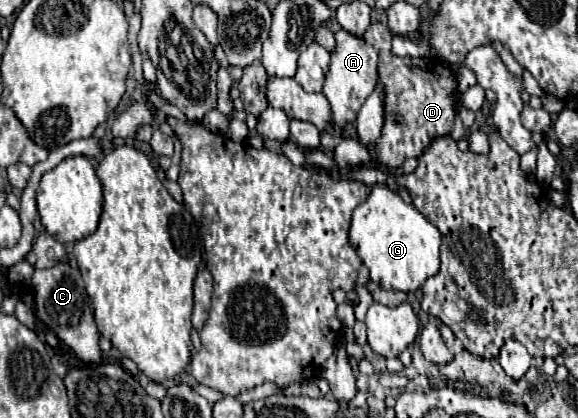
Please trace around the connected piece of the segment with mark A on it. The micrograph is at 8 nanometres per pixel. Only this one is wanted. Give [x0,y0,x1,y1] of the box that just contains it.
[321,29,377,153]

